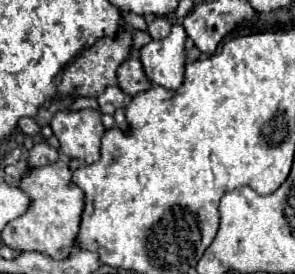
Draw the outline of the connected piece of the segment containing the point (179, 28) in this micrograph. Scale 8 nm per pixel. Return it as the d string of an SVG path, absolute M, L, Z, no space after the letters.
M174 24L168 38L152 40L140 50L140 60L144 64L146 76L156 84L164 88L178 88L184 80L184 52L186 32L182 24Z

